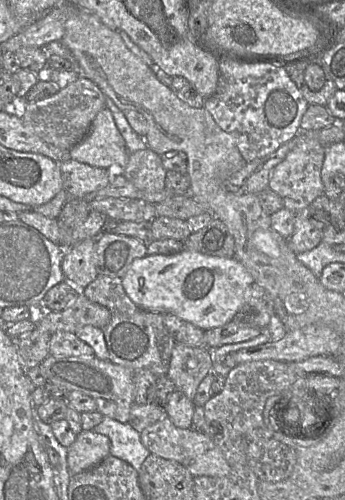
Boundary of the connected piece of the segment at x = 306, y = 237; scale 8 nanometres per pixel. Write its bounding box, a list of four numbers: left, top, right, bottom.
[288,207,323,254]

